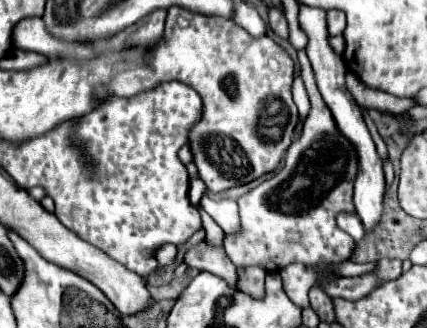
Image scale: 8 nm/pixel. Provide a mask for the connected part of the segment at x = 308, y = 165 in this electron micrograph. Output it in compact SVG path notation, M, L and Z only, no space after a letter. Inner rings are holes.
M298 51L298 61L302 67L302 79L306 85L306 91L310 95L312 111L308 119L304 121L302 135L290 145L286 151L284 167L280 173L276 173L272 179L260 183L254 191L242 195L238 199L240 207L240 221L242 221L242 231L236 235L226 235L224 237L224 249L228 259L236 267L248 267L248 265L260 265L266 272L278 272L290 263L304 263L308 267L324 267L328 269L326 275L322 275L322 283L330 283L338 279L338 275L332 271L332 267L344 263L350 259L350 253L354 249L354 241L350 235L346 235L342 229L336 225L336 215L338 213L354 213L354 203L352 203L352 191L354 191L354 179L358 175L358 153L356 147L340 133L330 109L326 107L314 79L314 71L310 67L310 61L306 57L306 51ZM276 259L282 259L282 265L276 263Z

